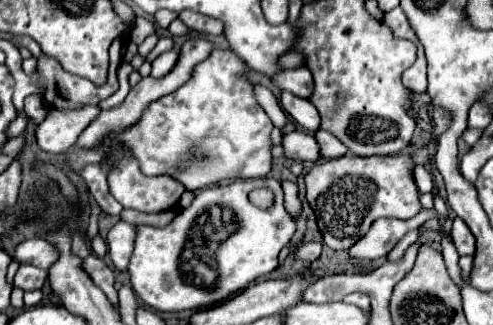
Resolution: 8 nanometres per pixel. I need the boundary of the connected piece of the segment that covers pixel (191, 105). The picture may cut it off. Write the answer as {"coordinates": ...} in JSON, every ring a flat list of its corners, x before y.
{"coordinates":[[214,49,208,59,204,59,194,67,192,79,180,89,176,89,174,93,154,101,144,111,140,123,136,123,134,127,126,129,120,135,110,135,110,139,98,149,78,151,76,157,70,159,70,167,80,171,80,167,88,163,102,163,104,147,114,141,120,141,134,153,136,159,140,159,140,167,144,175,172,175,178,181,182,181,186,189,192,189,192,191,198,191,206,185,220,183,226,179,250,179,250,177,268,175,270,163,272,163,272,155,270,155,272,121,268,119,264,109,256,103,252,95,252,83,244,75,244,71,246,71,246,63,238,59,230,49,226,51]]}

